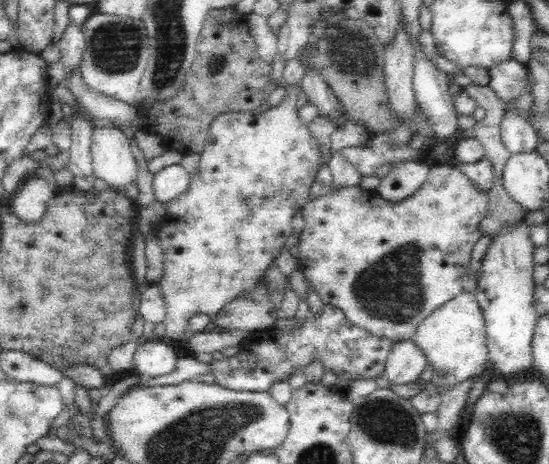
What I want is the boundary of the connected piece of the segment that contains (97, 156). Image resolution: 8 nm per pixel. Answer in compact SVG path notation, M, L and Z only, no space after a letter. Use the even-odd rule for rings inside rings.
M101 122L94 129L93 143L91 146L92 167L94 175L98 179L105 181L109 189L114 189L124 193L128 185L137 185L138 181L138 163L132 154L130 140L116 127L110 123Z

